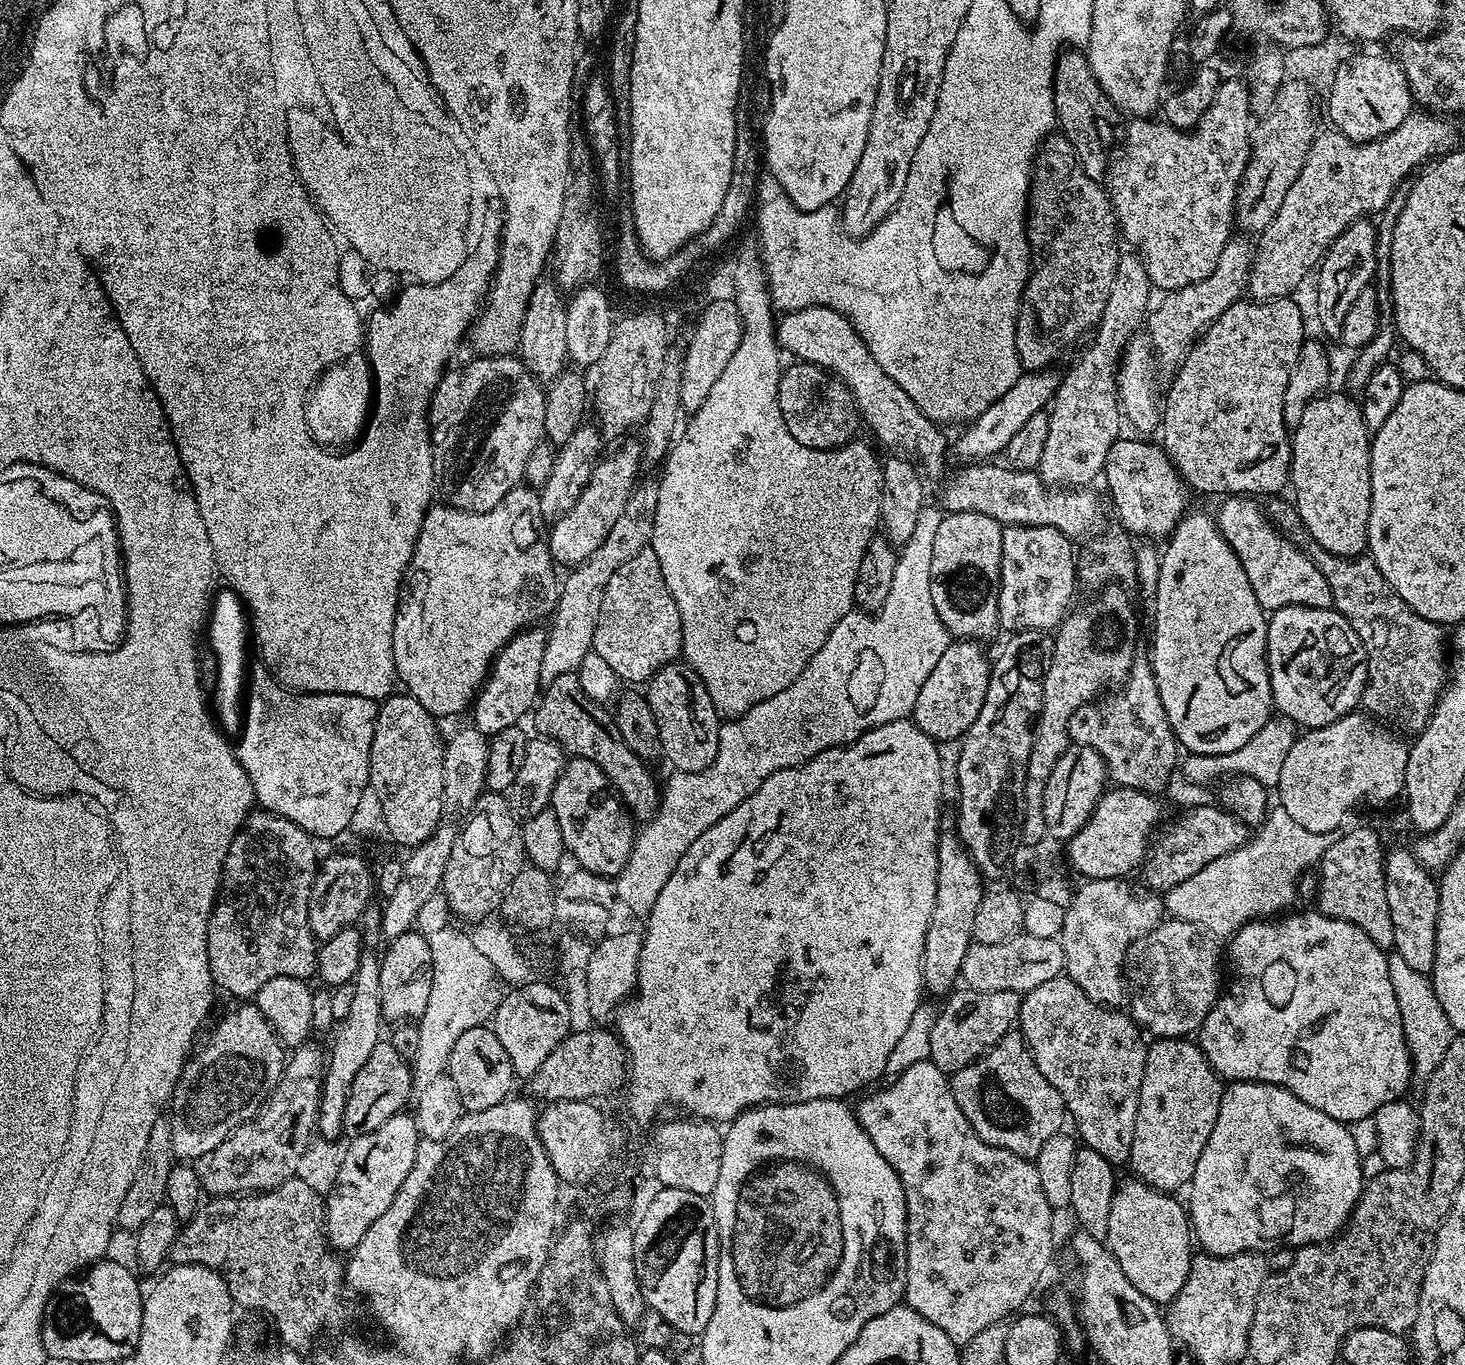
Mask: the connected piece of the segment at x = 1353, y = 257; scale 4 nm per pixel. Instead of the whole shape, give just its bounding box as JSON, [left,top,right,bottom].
[1316,218,1377,339]

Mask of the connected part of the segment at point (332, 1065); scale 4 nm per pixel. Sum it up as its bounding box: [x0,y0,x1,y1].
[316,950,385,1141]

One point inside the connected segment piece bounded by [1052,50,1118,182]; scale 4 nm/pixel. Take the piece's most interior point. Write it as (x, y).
(1084, 112)

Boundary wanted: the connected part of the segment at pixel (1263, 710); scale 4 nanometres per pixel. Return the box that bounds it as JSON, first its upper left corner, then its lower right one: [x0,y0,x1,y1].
[1150,511,1273,755]

